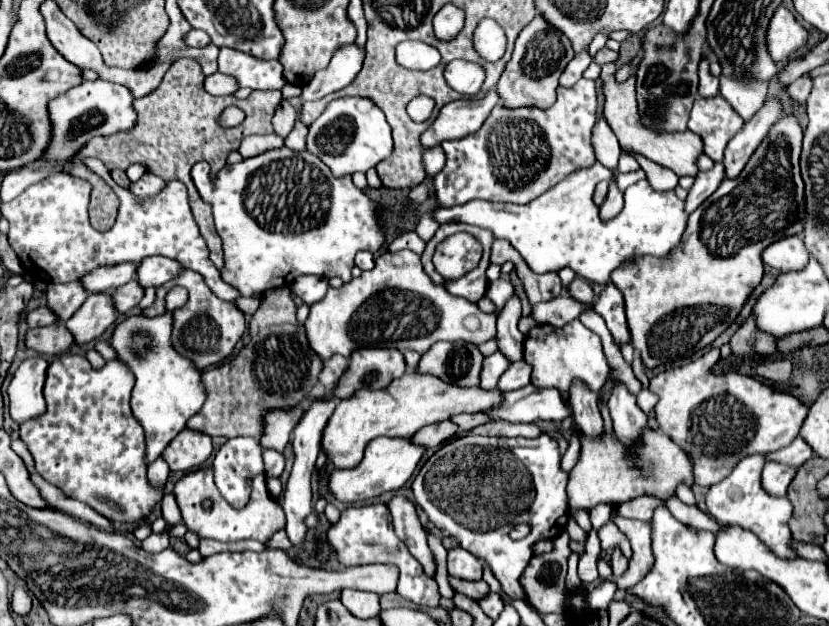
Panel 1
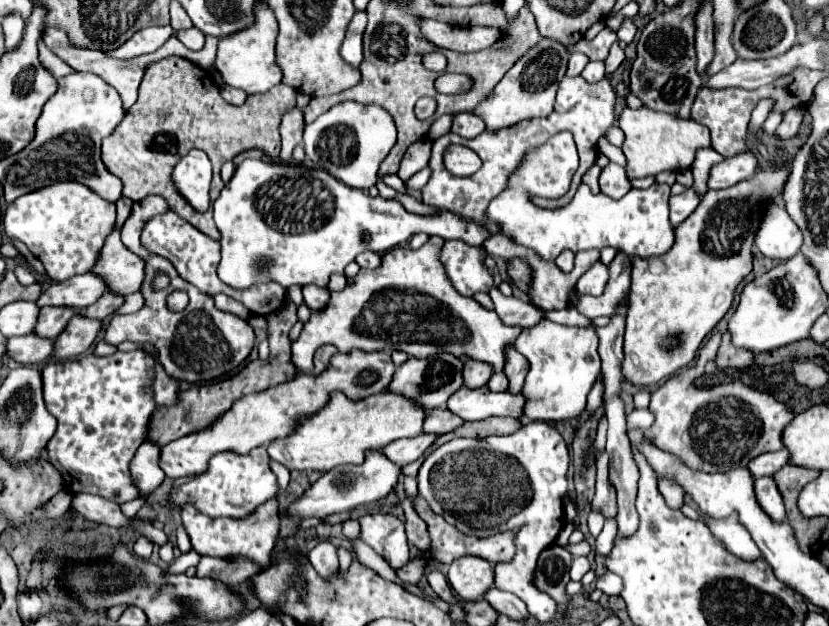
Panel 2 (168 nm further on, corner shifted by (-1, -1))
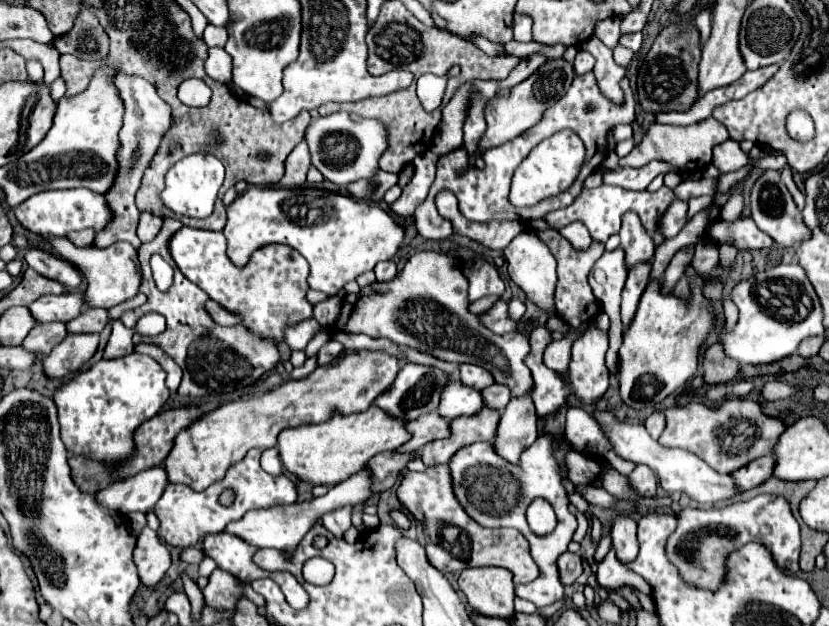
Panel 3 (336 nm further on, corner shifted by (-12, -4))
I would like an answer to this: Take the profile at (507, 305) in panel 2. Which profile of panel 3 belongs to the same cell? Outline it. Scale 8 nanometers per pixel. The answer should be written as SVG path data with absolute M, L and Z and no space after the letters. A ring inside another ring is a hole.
M499 299L491 311L483 313L481 321L483 321L483 325L487 325L491 331L495 331L499 335L517 331L519 325L521 325L521 321L513 321L509 317L509 305L503 299Z

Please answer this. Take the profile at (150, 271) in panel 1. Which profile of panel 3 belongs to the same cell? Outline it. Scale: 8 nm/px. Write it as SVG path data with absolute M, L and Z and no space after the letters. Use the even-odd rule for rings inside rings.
M57 239L51 245L55 247L55 251L59 253L60 257L77 265L83 271L83 277L87 281L87 289L85 289L87 307L107 307L109 309L139 293L141 267L139 267L137 251L135 251L135 247L131 247L131 243L117 241L105 249L99 249L99 247L79 249L69 239Z

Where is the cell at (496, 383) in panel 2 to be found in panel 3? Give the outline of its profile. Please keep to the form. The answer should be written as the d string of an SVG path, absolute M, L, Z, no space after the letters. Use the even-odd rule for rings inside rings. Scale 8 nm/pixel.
M493 383L493 385L485 387L485 389L481 391L481 395L483 395L485 407L497 409L497 411L503 411L505 405L509 403L509 399L511 399L511 391L507 391L507 387L503 387L503 385L499 385L499 383Z

